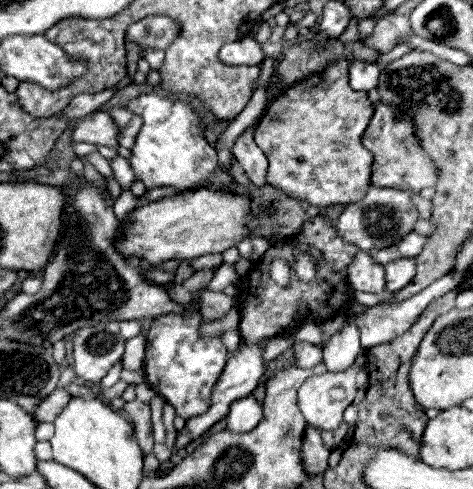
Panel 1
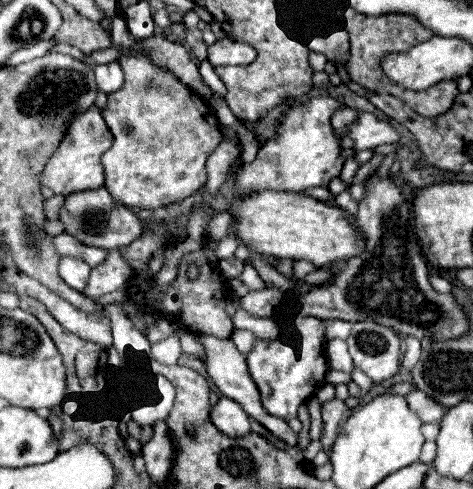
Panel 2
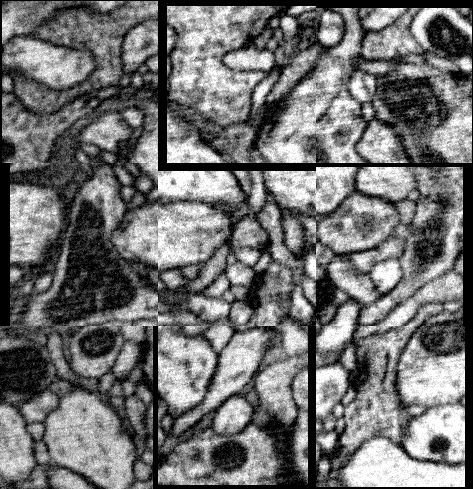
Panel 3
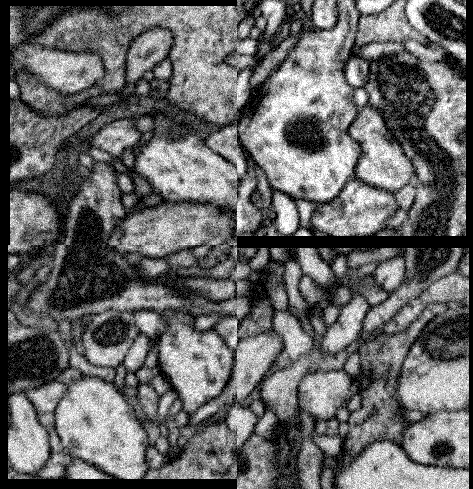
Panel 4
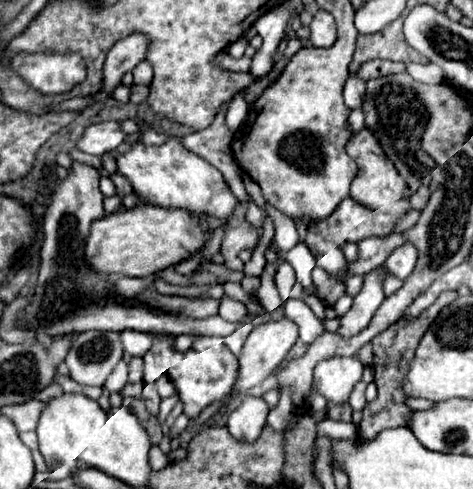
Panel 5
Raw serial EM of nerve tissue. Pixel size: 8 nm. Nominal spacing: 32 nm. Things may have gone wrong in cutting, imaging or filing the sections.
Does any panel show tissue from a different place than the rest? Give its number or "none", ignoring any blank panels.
none

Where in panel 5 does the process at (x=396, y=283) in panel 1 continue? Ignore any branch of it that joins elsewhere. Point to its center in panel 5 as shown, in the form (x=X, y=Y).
(x=402, y=264)

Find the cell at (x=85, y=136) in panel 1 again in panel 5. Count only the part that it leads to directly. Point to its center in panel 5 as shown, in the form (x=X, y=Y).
(x=100, y=139)

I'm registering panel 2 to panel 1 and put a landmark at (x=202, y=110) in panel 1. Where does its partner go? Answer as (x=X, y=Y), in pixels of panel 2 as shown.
(x=270, y=110)

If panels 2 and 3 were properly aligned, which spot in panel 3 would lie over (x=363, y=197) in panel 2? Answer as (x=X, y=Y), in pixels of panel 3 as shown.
(x=118, y=197)

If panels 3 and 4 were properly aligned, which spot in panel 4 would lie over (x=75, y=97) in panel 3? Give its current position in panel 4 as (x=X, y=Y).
(x=83, y=103)

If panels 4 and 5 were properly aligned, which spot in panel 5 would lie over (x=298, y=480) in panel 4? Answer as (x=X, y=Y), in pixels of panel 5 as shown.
(x=312, y=469)

